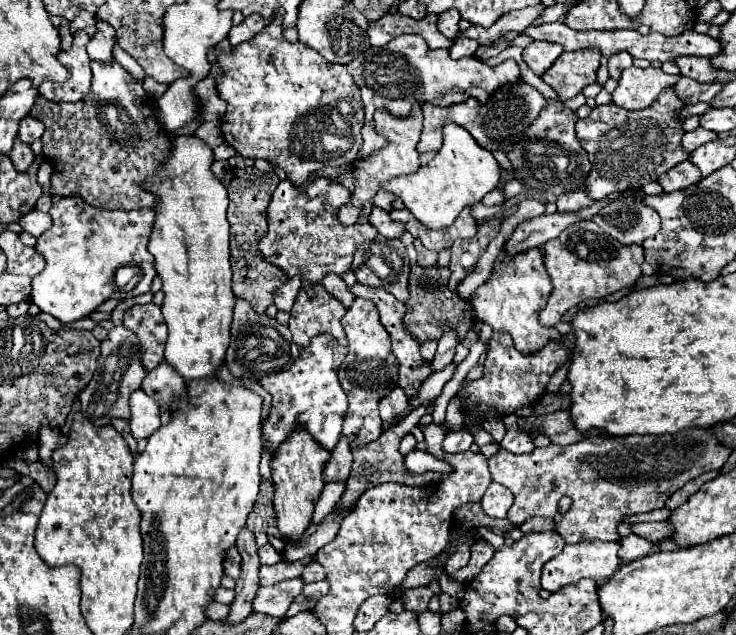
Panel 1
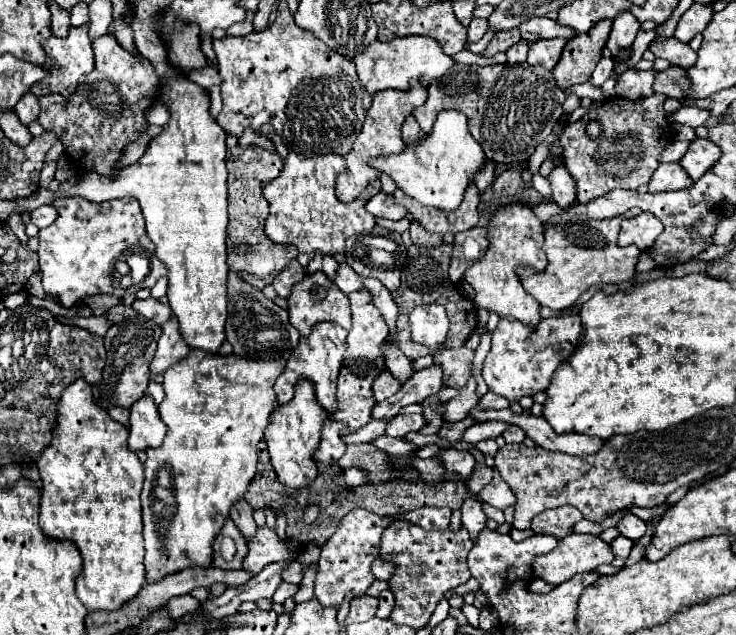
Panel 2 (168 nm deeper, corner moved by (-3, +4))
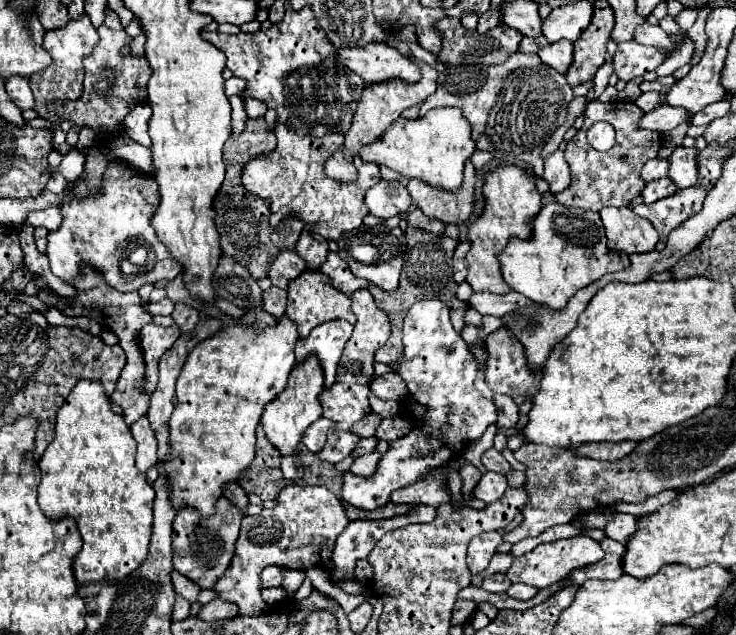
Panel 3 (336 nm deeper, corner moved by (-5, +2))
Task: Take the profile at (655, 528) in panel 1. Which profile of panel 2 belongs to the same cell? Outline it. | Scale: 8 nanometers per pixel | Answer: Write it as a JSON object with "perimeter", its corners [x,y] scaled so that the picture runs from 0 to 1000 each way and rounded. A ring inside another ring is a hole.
{"perimeter":[[[849,811],[849,814],[841,820],[838,833],[841,833],[841,839],[844,839],[846,846],[855,846],[857,852],[865,852],[868,846],[874,846],[874,843],[879,839],[879,824],[871,820],[871,817],[863,814],[863,811]]]}

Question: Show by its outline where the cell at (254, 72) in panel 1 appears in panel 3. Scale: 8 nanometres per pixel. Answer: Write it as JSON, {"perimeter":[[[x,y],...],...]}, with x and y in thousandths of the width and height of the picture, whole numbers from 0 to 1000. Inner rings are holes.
{"perimeter":[[[390,11],[387,30],[368,39],[363,49],[325,55],[273,49],[273,55],[308,87],[308,109],[336,128],[330,153],[360,159],[363,169],[376,175],[379,194],[393,197],[406,213],[425,209],[431,194],[442,194],[447,206],[461,209],[471,209],[477,200],[480,175],[496,131],[488,118],[458,99],[458,80],[425,30],[423,11],[412,11],[409,17]]]}

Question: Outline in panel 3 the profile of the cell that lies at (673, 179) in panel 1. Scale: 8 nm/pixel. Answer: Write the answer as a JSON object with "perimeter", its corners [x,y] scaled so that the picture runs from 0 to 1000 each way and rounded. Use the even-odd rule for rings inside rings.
{"perimeter":[[[901,279],[901,282],[890,282],[890,285],[882,285],[879,291],[876,291],[876,298],[874,298],[874,320],[890,320],[890,317],[895,317],[895,313],[901,313],[901,310],[909,310],[909,307],[914,307],[914,304],[920,304],[920,294],[917,294],[917,288],[912,288],[912,282],[909,279]]]}

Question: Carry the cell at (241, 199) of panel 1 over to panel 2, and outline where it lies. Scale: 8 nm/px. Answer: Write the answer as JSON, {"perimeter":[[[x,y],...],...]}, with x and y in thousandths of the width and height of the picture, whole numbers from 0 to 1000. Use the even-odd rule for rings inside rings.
{"perimeter":[[[325,228],[308,235],[308,269],[311,269],[311,357],[308,357],[308,414],[338,449],[357,455],[371,446],[371,439],[404,405],[401,389],[387,389],[371,383],[357,357],[365,339],[363,317],[357,310],[357,294],[379,279],[385,254],[376,241],[365,241],[355,231],[327,235]]]}

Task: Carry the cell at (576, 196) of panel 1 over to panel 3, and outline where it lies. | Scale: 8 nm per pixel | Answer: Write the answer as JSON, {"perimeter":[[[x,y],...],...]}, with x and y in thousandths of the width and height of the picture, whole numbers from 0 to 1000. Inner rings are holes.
{"perimeter":[[[757,235],[746,247],[740,247],[738,250],[738,263],[740,263],[738,282],[746,288],[746,301],[749,304],[760,304],[760,301],[765,301],[773,291],[773,285],[776,285],[773,260],[770,260],[770,254],[765,247],[765,238]]]}

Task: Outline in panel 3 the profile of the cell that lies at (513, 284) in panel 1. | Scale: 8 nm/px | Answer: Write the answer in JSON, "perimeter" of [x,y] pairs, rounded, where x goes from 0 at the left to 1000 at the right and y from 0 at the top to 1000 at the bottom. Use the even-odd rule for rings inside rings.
{"perimeter":[[[686,260],[686,263],[675,263],[667,272],[659,272],[656,279],[659,329],[643,351],[637,351],[635,361],[635,373],[640,383],[640,392],[635,398],[635,411],[637,411],[635,446],[643,452],[643,458],[662,455],[675,465],[694,458],[694,452],[681,436],[678,411],[673,402],[689,389],[694,370],[702,370],[708,376],[716,376],[721,370],[719,345],[727,342],[735,329],[735,307],[730,304],[727,282],[730,282],[727,272],[708,266],[702,260]]]}

